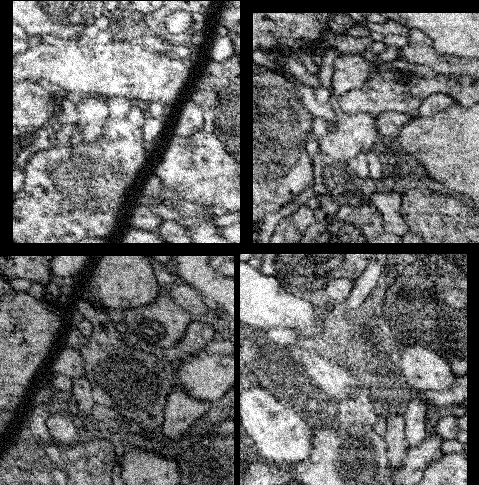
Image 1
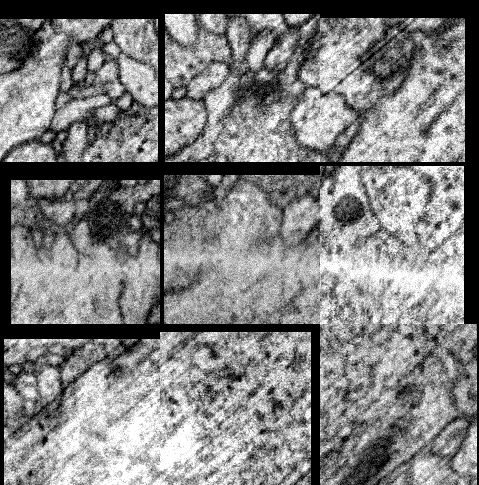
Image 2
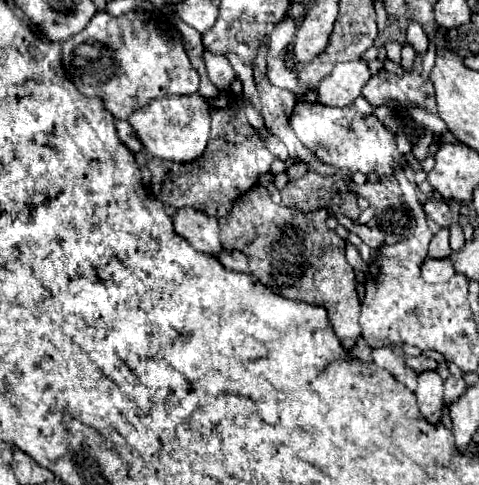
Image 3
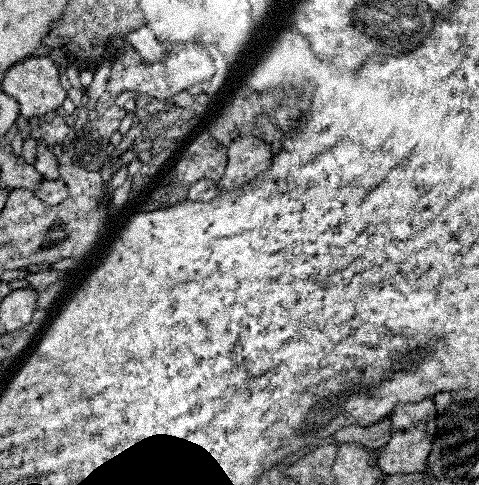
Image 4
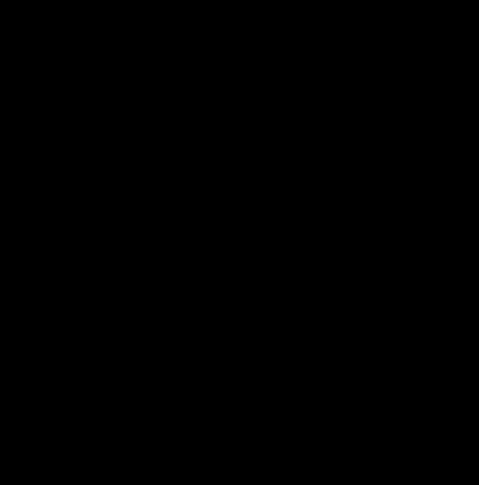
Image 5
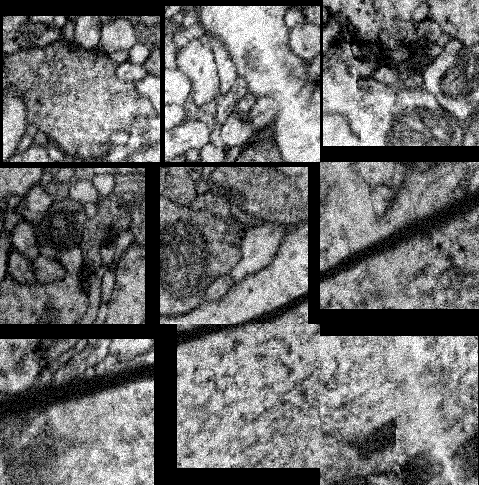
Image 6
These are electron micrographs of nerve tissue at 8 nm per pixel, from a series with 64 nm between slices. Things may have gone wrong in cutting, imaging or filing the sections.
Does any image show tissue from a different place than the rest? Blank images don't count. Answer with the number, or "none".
1

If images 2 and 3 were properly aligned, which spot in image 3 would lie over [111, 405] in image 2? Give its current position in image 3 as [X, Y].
[363, 410]

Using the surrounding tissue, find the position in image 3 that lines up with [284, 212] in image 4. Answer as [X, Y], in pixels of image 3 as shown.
[157, 271]

